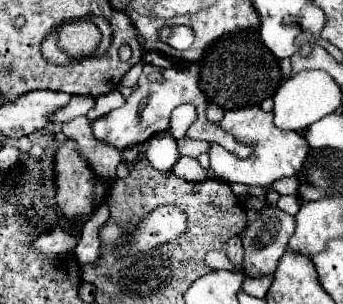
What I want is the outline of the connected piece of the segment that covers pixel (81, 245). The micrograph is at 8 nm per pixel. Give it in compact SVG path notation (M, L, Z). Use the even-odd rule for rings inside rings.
M101 203L99 211L95 211L89 221L85 221L85 225L81 229L81 241L75 247L75 255L77 255L79 263L95 263L99 259L101 241L97 237L97 231L105 223L107 217L109 217L109 207L105 203Z

